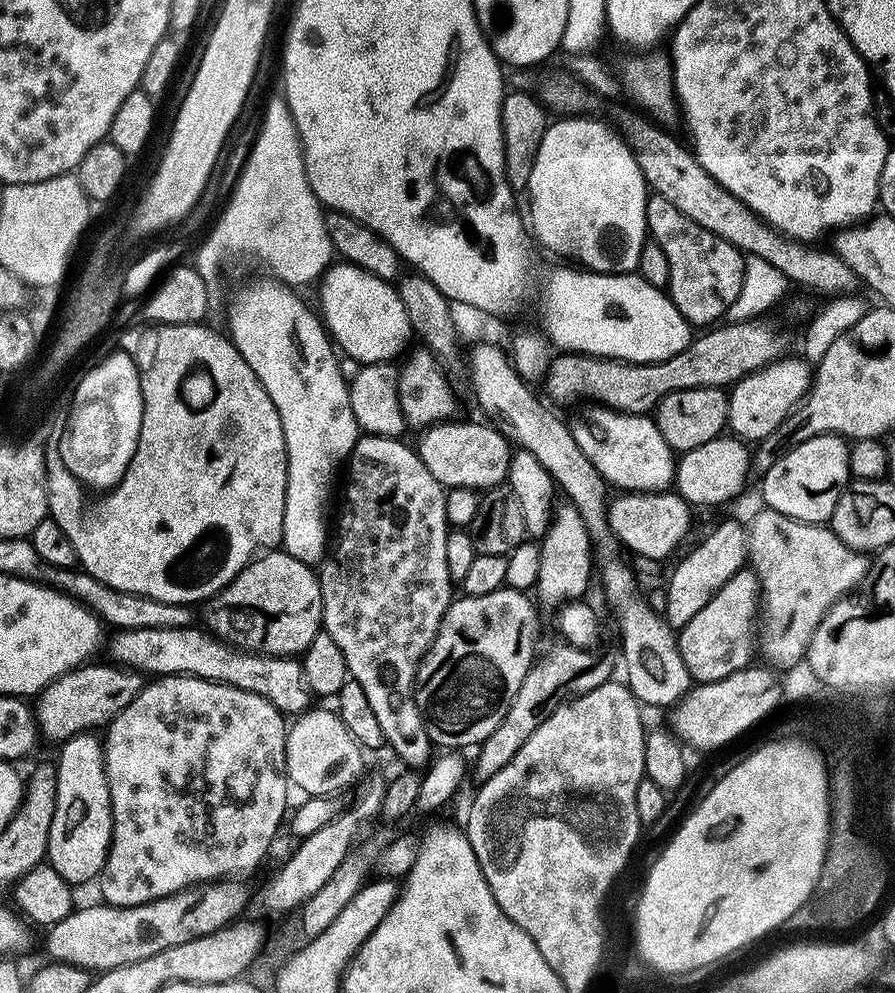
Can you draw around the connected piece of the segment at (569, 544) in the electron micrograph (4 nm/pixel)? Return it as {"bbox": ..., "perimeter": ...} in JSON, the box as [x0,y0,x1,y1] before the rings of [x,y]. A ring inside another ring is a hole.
{"bbox":[534,502,594,607],"perimeter":[[[563,502],[564,504],[560,505],[560,503],[555,507],[555,510],[552,513],[552,520],[548,524],[548,528],[544,535],[541,537],[540,540],[540,554],[539,554],[539,570],[538,570],[538,578],[536,579],[536,587],[534,589],[535,597],[537,598],[537,601],[539,602],[539,605],[541,607],[544,606],[553,606],[557,607],[558,605],[561,605],[563,603],[567,603],[569,601],[573,601],[576,599],[581,599],[584,596],[584,592],[588,588],[588,584],[590,582],[590,576],[594,574],[594,568],[592,572],[592,552],[591,548],[594,547],[593,541],[591,539],[591,536],[589,535],[588,531],[586,530],[585,523],[582,522],[581,515],[578,514],[578,510],[576,507],[574,507],[570,502]]]}

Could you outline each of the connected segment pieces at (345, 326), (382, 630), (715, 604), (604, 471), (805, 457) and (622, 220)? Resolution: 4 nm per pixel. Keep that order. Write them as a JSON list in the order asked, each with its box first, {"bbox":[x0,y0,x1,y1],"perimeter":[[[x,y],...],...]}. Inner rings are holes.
[{"bbox":[318,262,412,365],"perimeter":[[[336,262],[324,273],[318,287],[320,287],[321,308],[319,311],[322,313],[323,324],[329,337],[335,341],[344,356],[346,354],[352,360],[360,360],[361,365],[382,364],[395,361],[397,359],[395,356],[409,347],[408,336],[410,340],[412,327],[406,318],[406,306],[402,306],[399,291],[389,281],[362,270],[356,264]]]},{"bbox":[318,435,454,769],"perimeter":[[[361,435],[352,450],[352,455],[346,461],[346,470],[348,468],[348,481],[344,484],[344,509],[340,512],[340,517],[334,520],[334,535],[330,540],[330,547],[327,549],[327,555],[324,556],[322,563],[318,568],[320,578],[320,593],[322,594],[322,606],[324,607],[323,631],[334,638],[334,643],[342,649],[342,658],[346,658],[348,675],[351,679],[362,686],[366,693],[366,698],[370,701],[370,706],[374,709],[375,716],[378,717],[378,723],[382,726],[385,745],[405,763],[404,766],[409,769],[417,769],[418,764],[423,765],[431,759],[432,743],[429,738],[429,732],[424,725],[424,713],[416,705],[414,689],[416,687],[416,671],[426,654],[426,650],[434,642],[438,634],[438,626],[446,614],[448,607],[452,605],[454,593],[454,581],[450,574],[450,566],[446,566],[446,538],[450,531],[448,515],[446,514],[446,488],[435,480],[427,467],[420,460],[420,456],[415,447],[407,448],[405,441],[391,436],[369,436]]]},{"bbox":[678,570,761,684],"perimeter":[[[742,570],[686,622],[684,628],[679,629],[678,643],[680,657],[688,668],[689,677],[693,681],[709,684],[715,680],[726,678],[738,670],[749,667],[754,656],[754,628],[752,619],[758,616],[758,601],[761,599],[760,582],[756,573]]]},{"bbox":[570,402,677,493],"perimeter":[[[596,402],[591,405],[593,408],[584,408],[573,420],[570,420],[572,437],[578,442],[578,450],[590,458],[594,470],[609,485],[612,484],[621,493],[625,492],[663,492],[671,489],[676,474],[677,457],[672,447],[662,438],[655,419],[648,414],[637,414],[634,412],[617,412],[614,408],[606,408],[603,404]]]},{"bbox":[764,435,850,524],"perimeter":[[[838,435],[815,436],[787,449],[775,462],[767,465],[764,476],[764,504],[778,514],[807,524],[831,521],[840,493],[850,480],[848,450],[850,444]]]},{"bbox":[526,114,650,274],"perimeter":[[[577,114],[556,118],[549,123],[542,146],[538,146],[538,158],[526,189],[528,208],[532,211],[530,232],[535,239],[536,236],[540,239],[542,247],[560,256],[569,256],[572,259],[569,261],[585,269],[609,274],[632,274],[640,267],[642,246],[650,236],[646,218],[650,189],[644,181],[636,155],[628,147],[628,141],[613,125],[611,128],[594,117],[592,114]]]}]

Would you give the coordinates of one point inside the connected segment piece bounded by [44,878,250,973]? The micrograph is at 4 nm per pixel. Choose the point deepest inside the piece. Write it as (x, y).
(100, 937)

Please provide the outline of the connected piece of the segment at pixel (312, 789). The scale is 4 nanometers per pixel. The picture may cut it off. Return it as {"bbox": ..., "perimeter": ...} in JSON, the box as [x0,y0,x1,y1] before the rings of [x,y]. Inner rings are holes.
{"bbox":[284,706,365,796],"perimeter":[[[312,706],[293,720],[296,721],[293,724],[291,721],[286,728],[284,771],[295,787],[297,784],[308,796],[330,796],[343,793],[343,788],[361,779],[365,771],[364,760],[360,757],[362,749],[335,711]]]}

